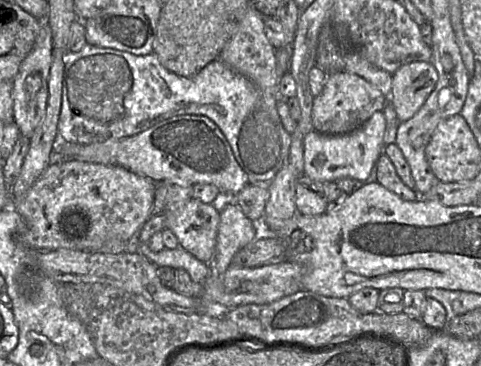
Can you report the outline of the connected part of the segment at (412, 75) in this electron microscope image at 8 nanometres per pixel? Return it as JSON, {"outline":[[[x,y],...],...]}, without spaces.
{"outline":[[[411,62],[393,74],[389,100],[400,122],[416,114],[434,90],[437,81],[438,73],[432,62]]]}

